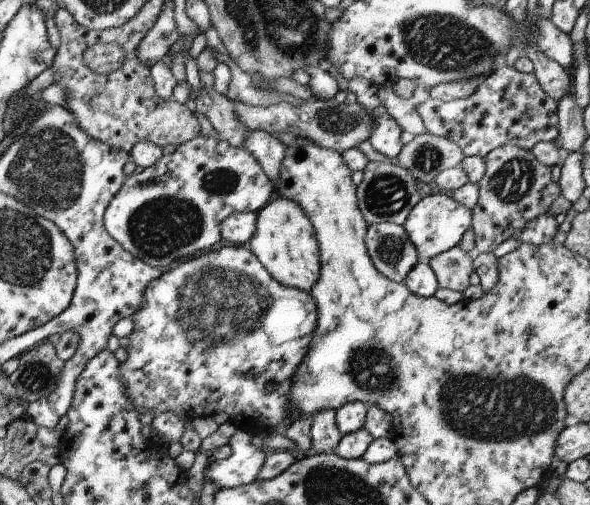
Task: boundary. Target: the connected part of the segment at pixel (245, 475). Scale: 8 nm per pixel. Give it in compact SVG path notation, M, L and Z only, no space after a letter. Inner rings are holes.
M237 430L228 444L232 454L226 460L211 459L207 477L221 489L254 482L269 451L243 430Z

